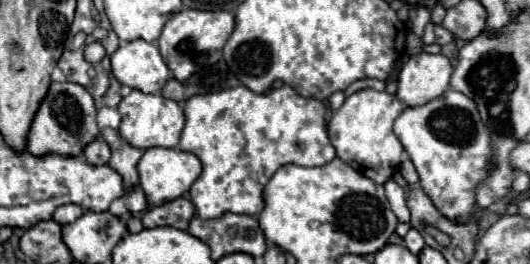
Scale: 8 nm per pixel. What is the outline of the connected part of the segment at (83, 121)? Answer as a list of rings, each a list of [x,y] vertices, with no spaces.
[[[53,81],[31,121],[31,127],[27,133],[27,149],[33,155],[45,155],[45,153],[81,155],[83,147],[89,141],[93,141],[93,137],[97,135],[99,135],[99,129],[95,123],[95,103],[91,93],[77,83]]]

